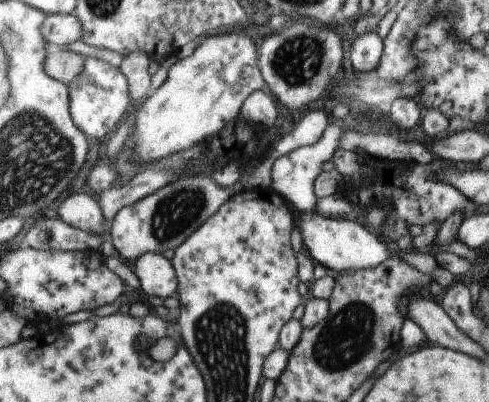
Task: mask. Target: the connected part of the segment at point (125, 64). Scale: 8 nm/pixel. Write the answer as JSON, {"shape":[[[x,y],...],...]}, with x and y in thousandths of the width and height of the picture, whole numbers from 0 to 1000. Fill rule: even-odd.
{"shape":[[[290,129],[249,142],[239,172],[258,197],[264,249],[290,249],[311,229],[301,164],[303,139]]]}

